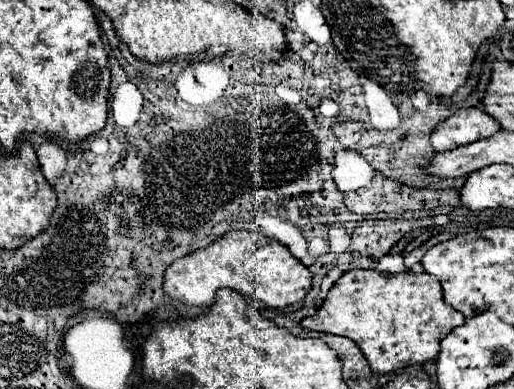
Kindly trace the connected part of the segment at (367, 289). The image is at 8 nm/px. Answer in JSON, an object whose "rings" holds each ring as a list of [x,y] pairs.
{"rings":[[[353,269],[337,279],[337,283],[327,293],[319,311],[313,317],[305,317],[301,321],[301,327],[311,329],[311,331],[325,331],[325,333],[349,337],[359,345],[365,359],[369,361],[369,367],[375,373],[395,373],[405,365],[417,365],[417,363],[423,365],[427,361],[437,359],[441,339],[463,323],[465,323],[463,313],[451,309],[443,301],[441,285],[437,277],[429,273],[413,273],[413,271],[379,273],[379,271],[369,271],[369,269]]]}

